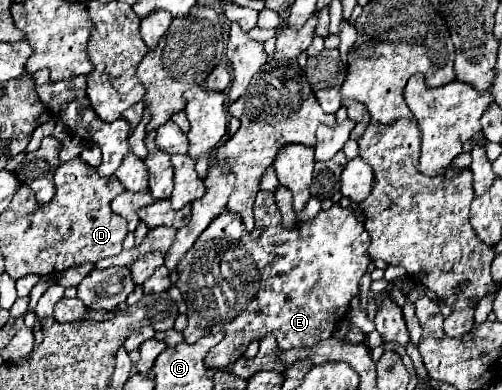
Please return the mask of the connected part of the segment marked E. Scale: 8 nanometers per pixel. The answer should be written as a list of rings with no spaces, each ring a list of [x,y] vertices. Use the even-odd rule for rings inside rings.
[[[261,190],[255,198],[253,212],[253,232],[245,230],[241,216],[229,210],[221,212],[177,264],[179,278],[175,286],[181,290],[181,294],[185,294],[189,318],[189,326],[183,332],[185,342],[193,344],[199,338],[219,330],[225,330],[227,334],[207,354],[209,368],[227,368],[235,364],[247,350],[249,342],[261,340],[265,334],[273,334],[281,350],[307,348],[311,344],[317,344],[319,340],[327,340],[349,310],[351,298],[359,296],[359,280],[367,272],[367,266],[371,262],[367,254],[367,230],[357,220],[351,208],[333,204],[329,210],[321,210],[313,220],[285,230],[281,226],[281,214],[275,206],[275,196]]]

